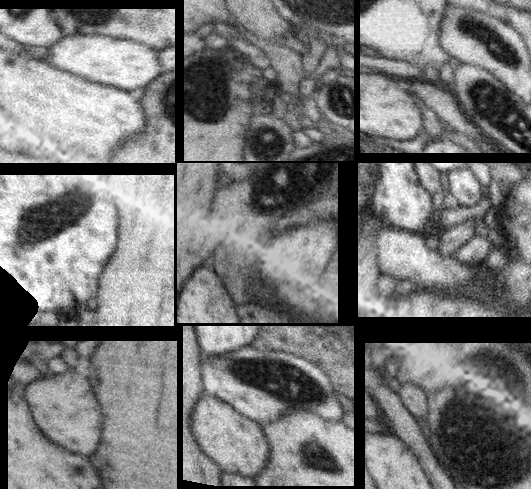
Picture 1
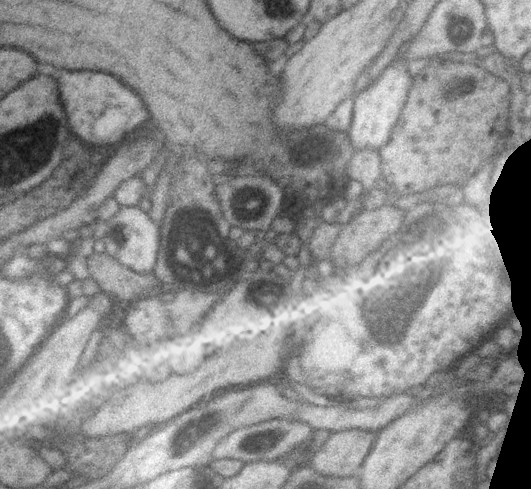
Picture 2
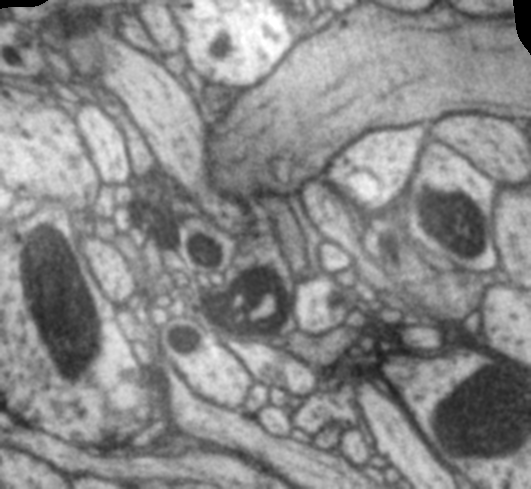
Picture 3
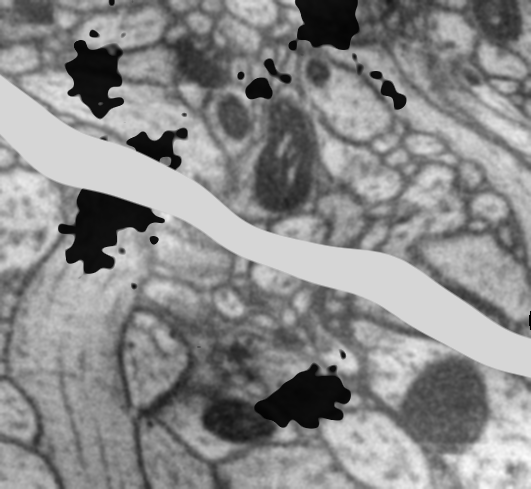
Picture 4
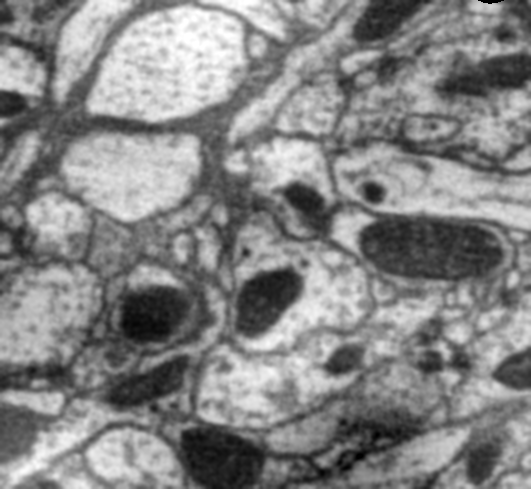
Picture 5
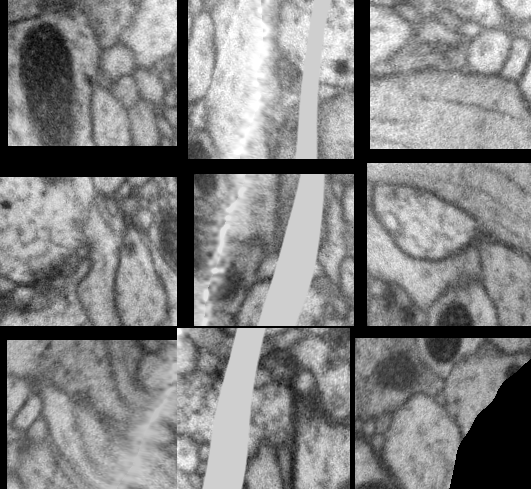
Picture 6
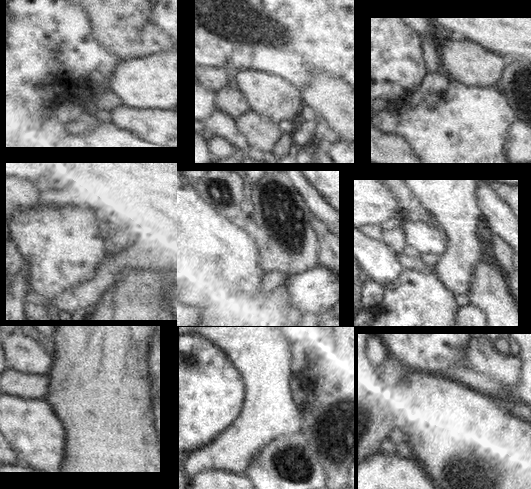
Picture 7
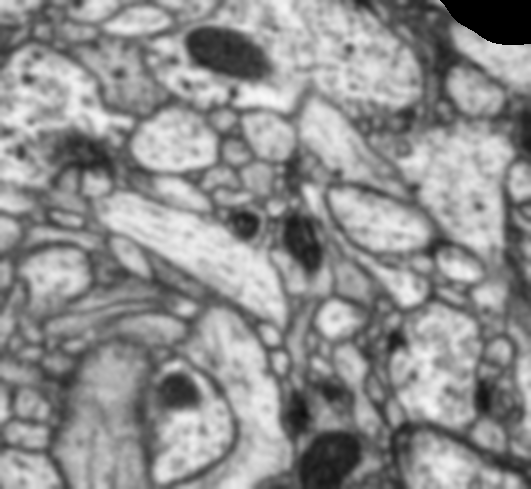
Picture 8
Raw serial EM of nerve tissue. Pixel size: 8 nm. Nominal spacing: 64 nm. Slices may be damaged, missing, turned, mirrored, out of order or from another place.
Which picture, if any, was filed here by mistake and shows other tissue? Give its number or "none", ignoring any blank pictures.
5

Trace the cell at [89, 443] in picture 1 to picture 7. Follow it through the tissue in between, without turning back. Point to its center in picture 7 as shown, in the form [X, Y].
[32, 426]

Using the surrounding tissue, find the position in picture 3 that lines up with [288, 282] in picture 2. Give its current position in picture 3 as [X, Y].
[163, 321]

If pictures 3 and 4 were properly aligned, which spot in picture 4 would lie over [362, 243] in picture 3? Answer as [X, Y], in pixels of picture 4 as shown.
[217, 331]

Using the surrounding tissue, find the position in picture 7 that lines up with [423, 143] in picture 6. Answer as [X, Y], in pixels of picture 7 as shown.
[123, 348]

